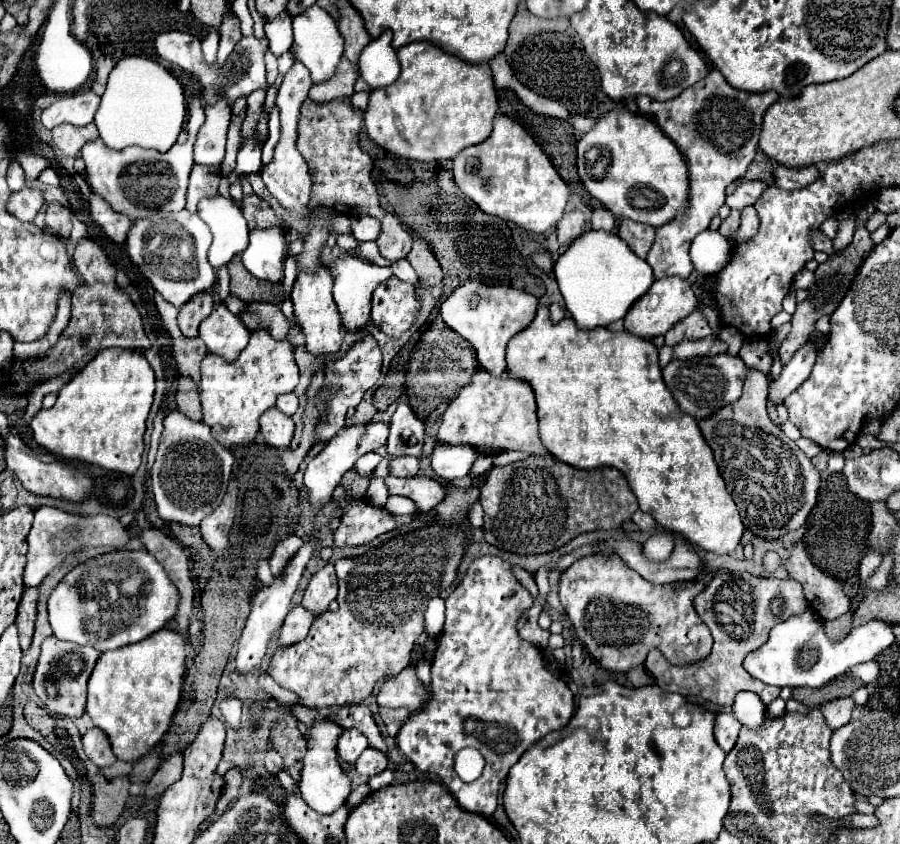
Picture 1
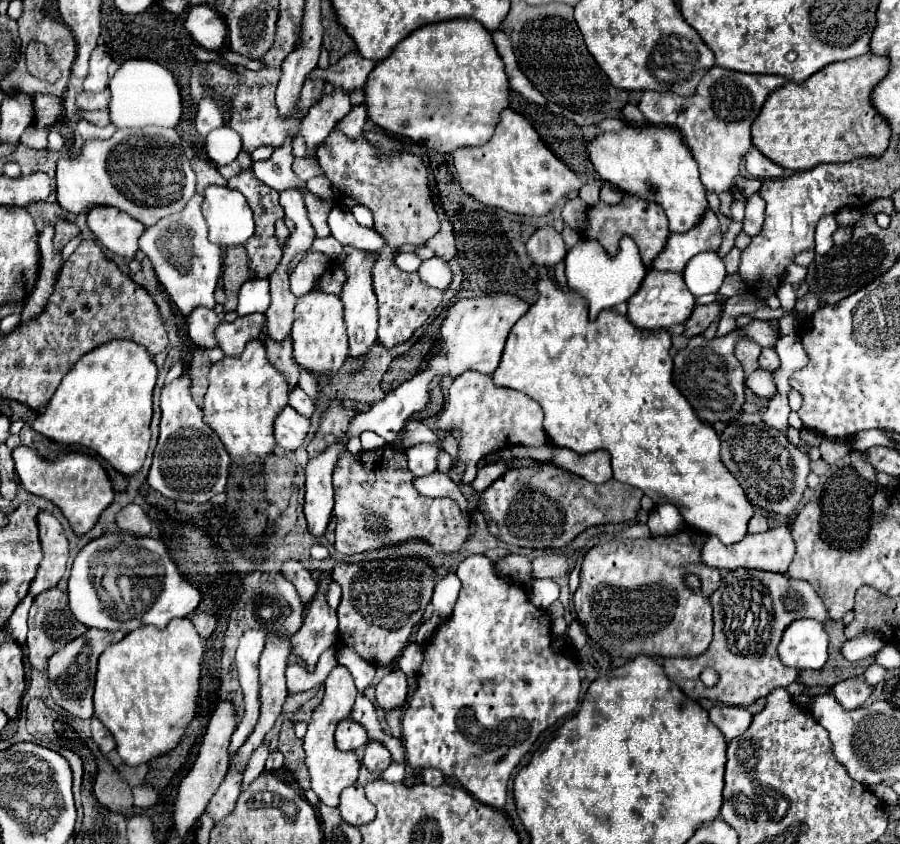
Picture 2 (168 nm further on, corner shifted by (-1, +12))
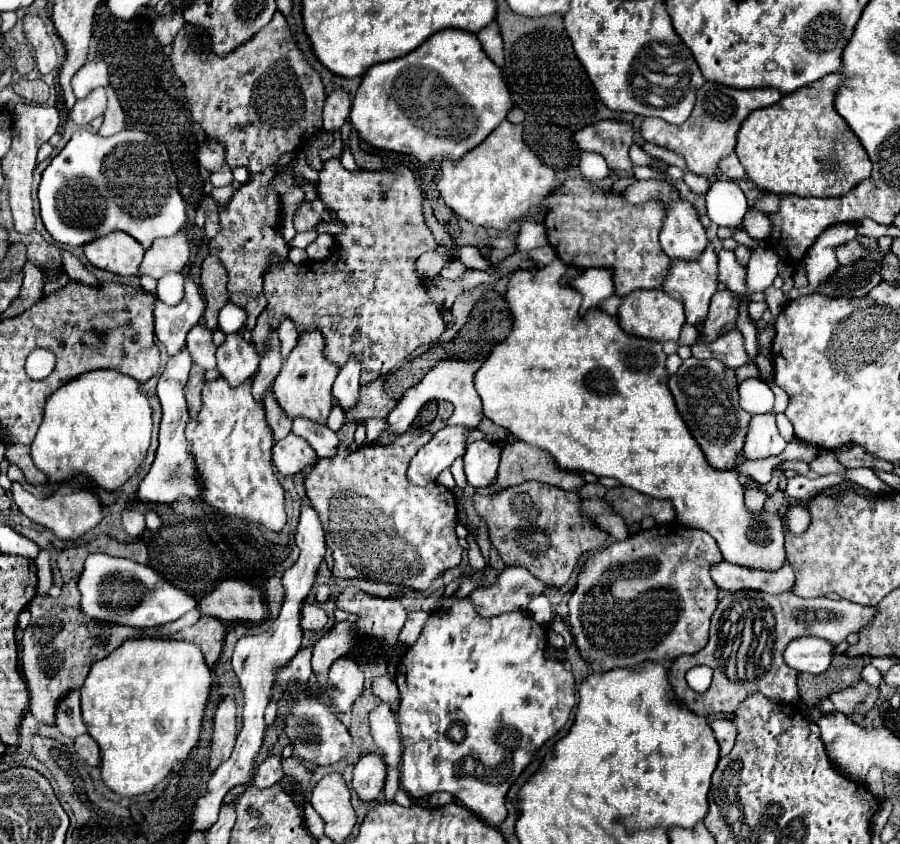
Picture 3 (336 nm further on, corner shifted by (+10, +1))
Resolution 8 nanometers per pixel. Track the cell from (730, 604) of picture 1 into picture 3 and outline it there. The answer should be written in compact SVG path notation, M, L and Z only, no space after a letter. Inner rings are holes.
M729 592L719 600L717 610L711 616L709 644L697 654L679 656L677 660L673 660L669 668L669 682L673 684L677 700L699 716L707 716L709 712L731 716L753 692L761 692L775 702L795 702L799 698L799 690L795 684L797 670L789 668L783 662L783 650L787 648L787 644L799 636L819 636L837 646L851 632L859 632L871 620L873 612L875 610L871 606L859 606L847 600L805 600L795 596L793 592ZM701 664L713 668L713 684L705 694L697 696L697 702L693 702L693 690L687 686L685 674L687 670Z

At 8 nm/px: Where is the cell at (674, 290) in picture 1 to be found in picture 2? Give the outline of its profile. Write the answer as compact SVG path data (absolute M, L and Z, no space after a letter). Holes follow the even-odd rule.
M650 269L640 289L628 299L628 319L640 329L670 329L684 323L694 311L694 295L688 291L680 273Z

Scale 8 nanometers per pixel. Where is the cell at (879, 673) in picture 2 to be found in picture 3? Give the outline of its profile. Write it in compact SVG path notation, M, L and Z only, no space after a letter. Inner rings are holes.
M873 664L865 666L861 676L863 676L863 680L867 680L867 684L869 684L869 686L875 686L875 688L877 688L877 686L881 684L881 672L879 672Z

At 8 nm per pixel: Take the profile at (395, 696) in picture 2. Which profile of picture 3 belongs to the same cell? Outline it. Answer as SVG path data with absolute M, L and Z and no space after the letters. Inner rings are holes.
M379 702L379 706L369 714L371 734L379 750L383 752L385 764L399 768L401 760L401 738L395 714L387 702Z

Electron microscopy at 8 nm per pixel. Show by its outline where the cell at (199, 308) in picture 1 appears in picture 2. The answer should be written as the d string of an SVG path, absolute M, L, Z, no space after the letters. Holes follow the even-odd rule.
M198 307L198 311L194 311L194 315L190 315L190 323L188 323L188 335L192 339L192 343L196 347L218 347L218 341L214 337L214 331L220 323L220 317L214 309L202 309Z

